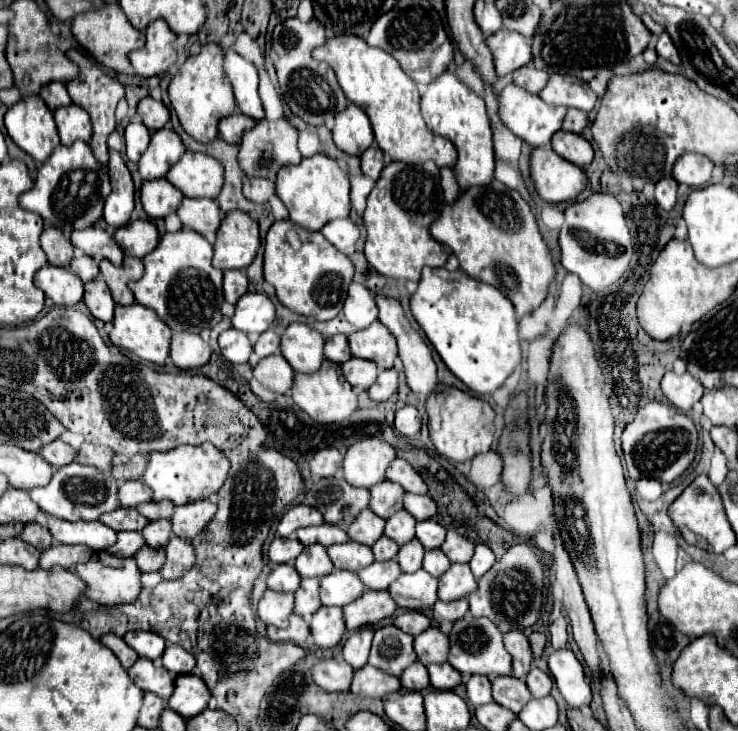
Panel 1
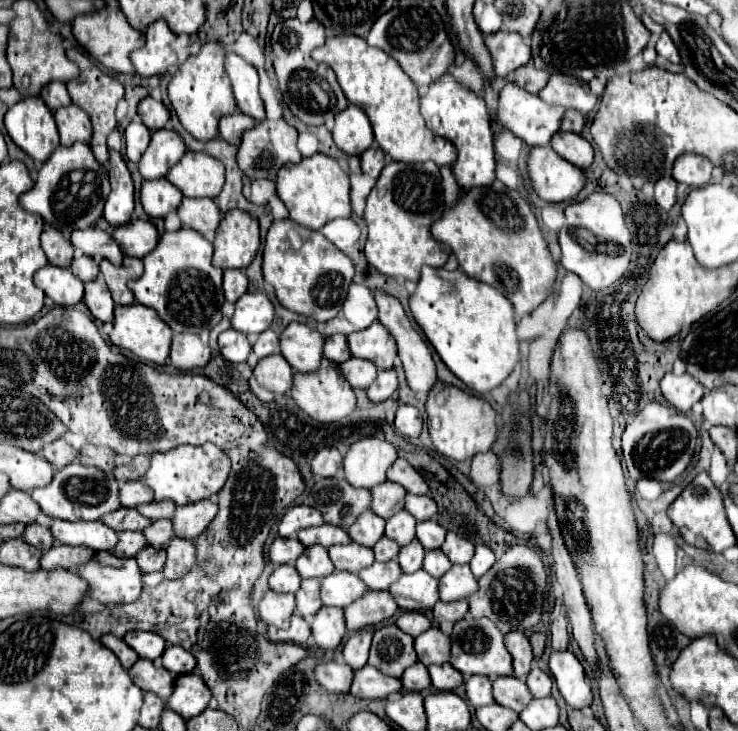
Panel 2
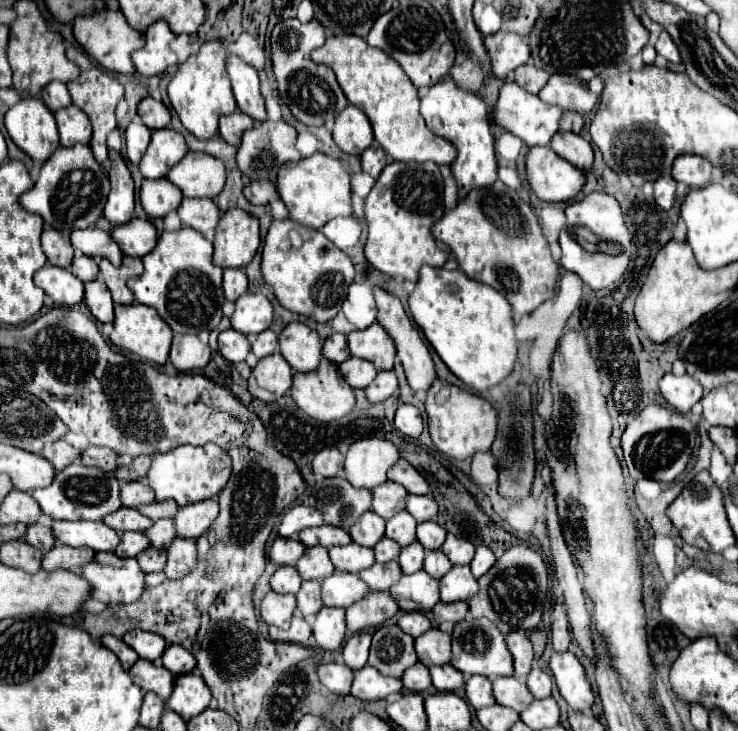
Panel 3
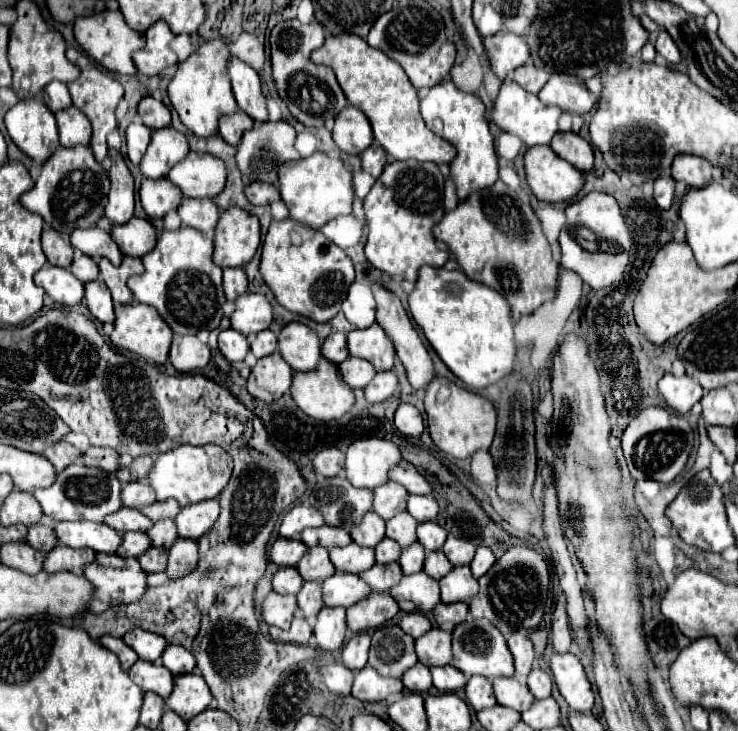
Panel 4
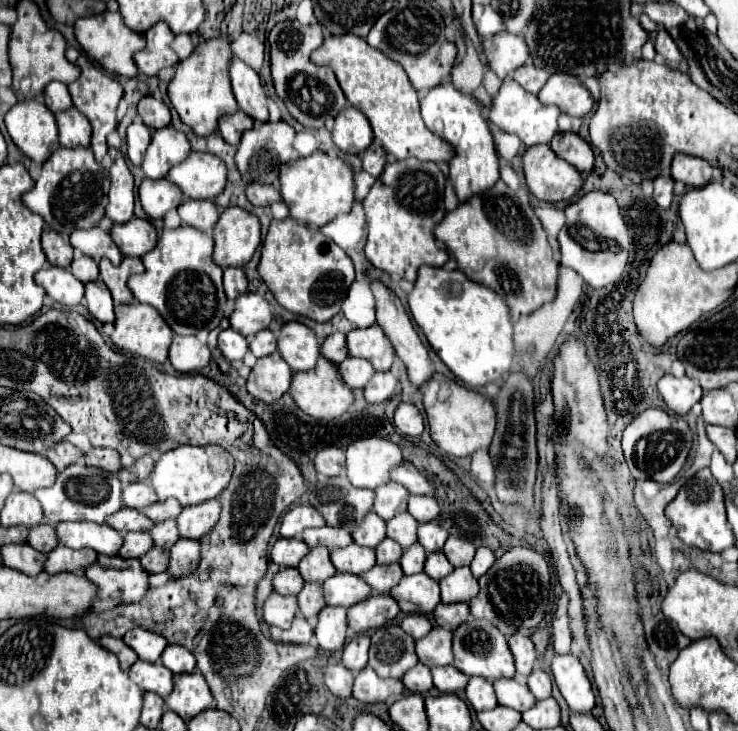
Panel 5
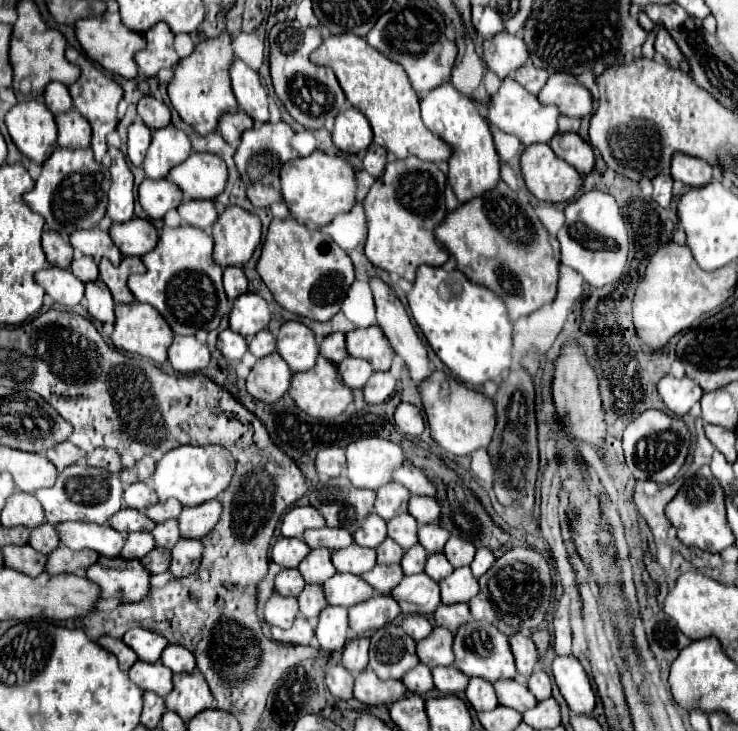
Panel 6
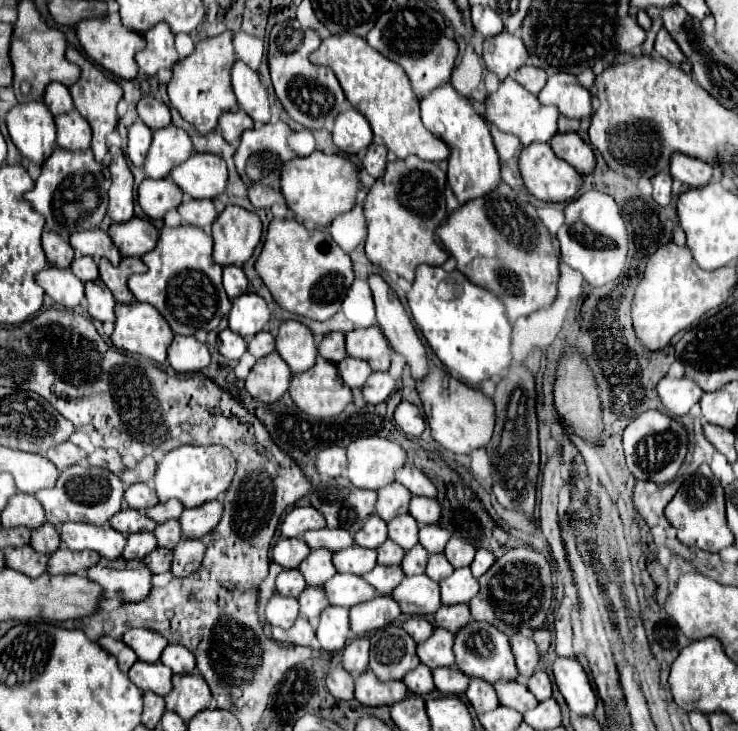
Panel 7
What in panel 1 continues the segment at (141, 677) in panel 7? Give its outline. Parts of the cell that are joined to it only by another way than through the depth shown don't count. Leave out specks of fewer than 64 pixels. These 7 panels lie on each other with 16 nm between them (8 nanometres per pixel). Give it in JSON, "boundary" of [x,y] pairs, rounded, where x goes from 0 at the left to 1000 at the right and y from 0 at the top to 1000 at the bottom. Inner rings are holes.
{"boundary":[[[187,900],[184,908],[173,917],[173,925],[195,944],[217,952],[220,958],[228,958],[236,947],[236,927],[233,922],[209,903]]]}

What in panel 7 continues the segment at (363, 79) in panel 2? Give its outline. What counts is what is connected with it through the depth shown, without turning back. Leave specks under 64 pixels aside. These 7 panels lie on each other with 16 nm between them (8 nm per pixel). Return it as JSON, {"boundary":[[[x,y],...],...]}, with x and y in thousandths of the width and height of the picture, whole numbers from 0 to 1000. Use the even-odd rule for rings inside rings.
{"boundary":[[[477,47],[444,49],[442,55],[436,55],[434,66],[423,71],[420,82],[423,88],[447,90],[453,96],[472,140],[496,159],[507,186],[512,186],[526,208],[531,208],[537,216],[561,211],[572,219],[599,222],[610,213],[610,202],[599,192],[593,192],[593,186],[580,181],[580,175],[575,175],[569,164],[566,134],[558,126],[550,98],[537,85],[526,82],[512,68],[499,63],[493,52]]]}

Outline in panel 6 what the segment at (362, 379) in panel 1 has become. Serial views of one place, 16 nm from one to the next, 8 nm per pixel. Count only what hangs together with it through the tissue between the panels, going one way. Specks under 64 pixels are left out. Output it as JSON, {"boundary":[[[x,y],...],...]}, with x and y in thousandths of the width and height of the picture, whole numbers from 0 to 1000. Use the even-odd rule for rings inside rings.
{"boundary":[[[472,487],[458,498],[458,509],[474,531],[493,531],[499,517],[507,512],[507,503],[491,490]]]}

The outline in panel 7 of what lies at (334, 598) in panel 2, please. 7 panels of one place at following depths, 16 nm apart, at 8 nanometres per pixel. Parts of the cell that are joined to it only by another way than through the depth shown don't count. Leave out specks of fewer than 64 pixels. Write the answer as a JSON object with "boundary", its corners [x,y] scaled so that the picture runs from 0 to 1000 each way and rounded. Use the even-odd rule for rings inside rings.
{"boundary":[[[455,785],[439,799],[439,807],[447,826],[466,832],[477,832],[480,826],[504,821],[509,815],[509,807],[482,785]]]}

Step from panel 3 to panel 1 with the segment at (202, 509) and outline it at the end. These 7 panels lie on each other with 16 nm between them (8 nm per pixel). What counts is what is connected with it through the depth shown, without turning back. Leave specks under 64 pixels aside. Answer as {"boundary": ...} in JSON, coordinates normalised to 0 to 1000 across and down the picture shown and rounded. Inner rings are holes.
{"boundary":[[[268,684],[268,687],[236,692],[236,703],[230,709],[233,731],[249,739],[263,736],[268,728],[279,722],[279,717],[290,703],[293,703],[293,689],[285,684]]]}

